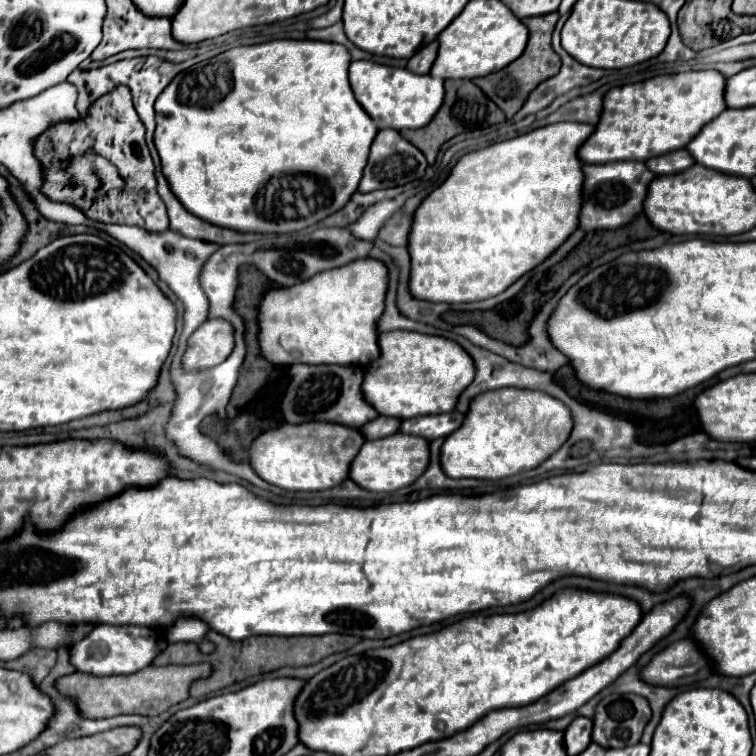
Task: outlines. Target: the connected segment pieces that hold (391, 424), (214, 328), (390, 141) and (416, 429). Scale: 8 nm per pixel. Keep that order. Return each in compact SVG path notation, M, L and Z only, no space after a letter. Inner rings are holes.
M378 416L378 418L372 420L370 424L364 424L364 426L362 426L362 432L364 432L364 436L366 436L368 440L372 440L372 438L384 438L384 436L388 436L388 434L398 432L400 422L402 422L400 418Z
M208 318L188 340L182 364L186 368L210 368L230 356L234 348L234 326L228 320Z
M380 130L372 144L370 158L364 168L364 178L358 186L358 192L374 192L380 188L394 188L394 186L404 186L408 182L420 180L426 172L426 166L428 162L424 154L416 146L412 146L408 140L404 140L398 130Z
M448 412L448 414L430 414L430 416L416 416L402 422L404 434L416 434L428 440L434 440L438 436L448 436L454 430L458 430L464 422L464 414L460 412Z

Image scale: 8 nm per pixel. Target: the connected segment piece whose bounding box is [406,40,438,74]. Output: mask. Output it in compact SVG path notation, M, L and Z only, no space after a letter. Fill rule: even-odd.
M430 42L424 48L420 48L410 60L408 60L408 70L414 74L428 74L434 60L436 60L436 52L438 52L438 42Z

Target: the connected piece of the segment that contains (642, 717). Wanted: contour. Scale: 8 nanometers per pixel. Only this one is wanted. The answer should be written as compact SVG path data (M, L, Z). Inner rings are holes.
M608 694L596 706L592 742L600 744L602 748L624 748L638 744L648 720L650 720L650 706L646 698L636 694Z

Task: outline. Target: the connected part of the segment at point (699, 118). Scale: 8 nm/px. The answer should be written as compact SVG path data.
M718 70L654 76L644 82L612 88L604 96L604 110L602 110L602 116L600 116L600 122L598 122L594 134L580 148L580 158L586 164L604 164L606 160L642 160L642 162L646 162L658 154L680 150L710 120L714 120L720 112L726 110L724 90L726 90L726 76L722 76Z

